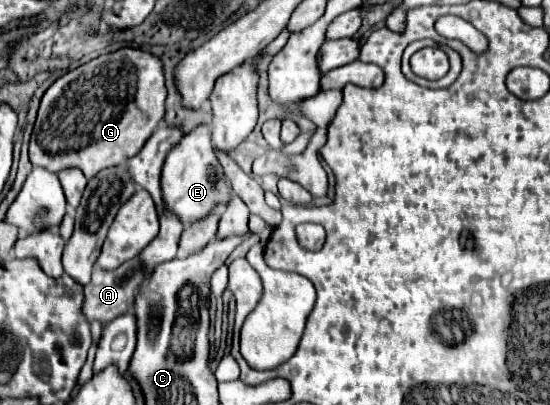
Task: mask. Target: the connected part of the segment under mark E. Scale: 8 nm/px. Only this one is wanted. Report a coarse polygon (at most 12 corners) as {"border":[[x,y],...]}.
{"border":[[205,125],[169,151],[163,209],[201,221],[231,201]]}

